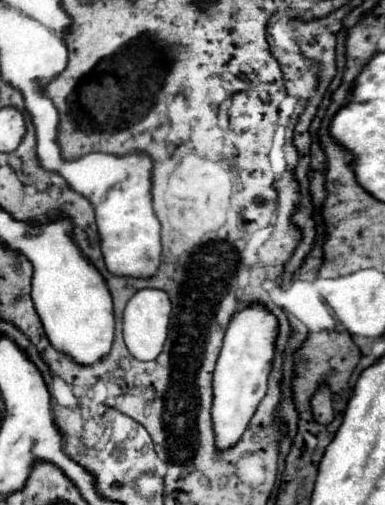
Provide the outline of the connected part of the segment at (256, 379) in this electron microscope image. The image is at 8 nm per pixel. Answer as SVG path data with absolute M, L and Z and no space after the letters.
M255 300L233 314L213 374L211 414L213 414L215 442L219 448L229 448L241 438L259 402L267 394L267 380L275 360L277 338L279 338L279 320L263 302Z

